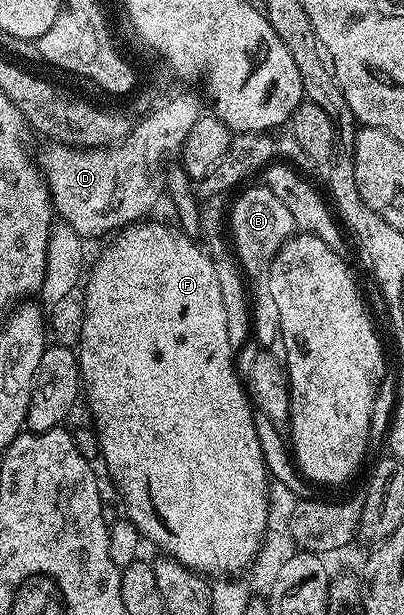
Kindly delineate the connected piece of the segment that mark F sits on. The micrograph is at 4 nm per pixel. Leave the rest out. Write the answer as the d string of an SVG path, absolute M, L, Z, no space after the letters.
M141 220L123 227L111 239L113 242L101 252L100 259L92 266L92 271L87 271L86 281L82 286L84 319L78 345L82 390L86 395L86 402L88 398L86 406L91 413L96 434L100 437L100 458L108 469L117 492L124 497L124 506L128 509L127 521L135 524L147 541L149 538L154 545L161 546L164 549L161 551L167 557L176 559L186 568L203 576L236 576L239 575L236 574L239 570L244 572L251 567L267 532L270 474L267 464L264 463L264 446L260 443L260 434L256 431L255 420L252 419L253 405L245 393L240 375L236 373L234 343L230 340L226 307L222 304L222 288L218 288L212 259L175 225L163 226L160 222L152 221Z

